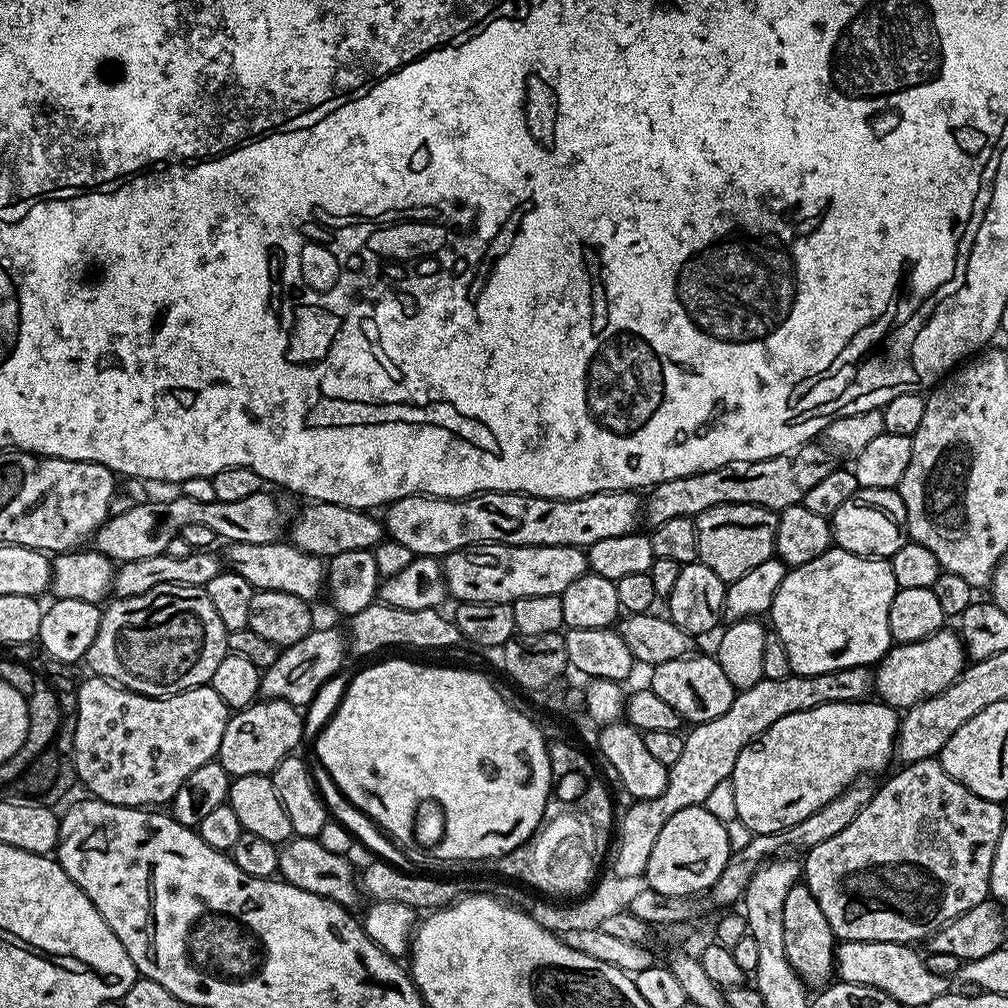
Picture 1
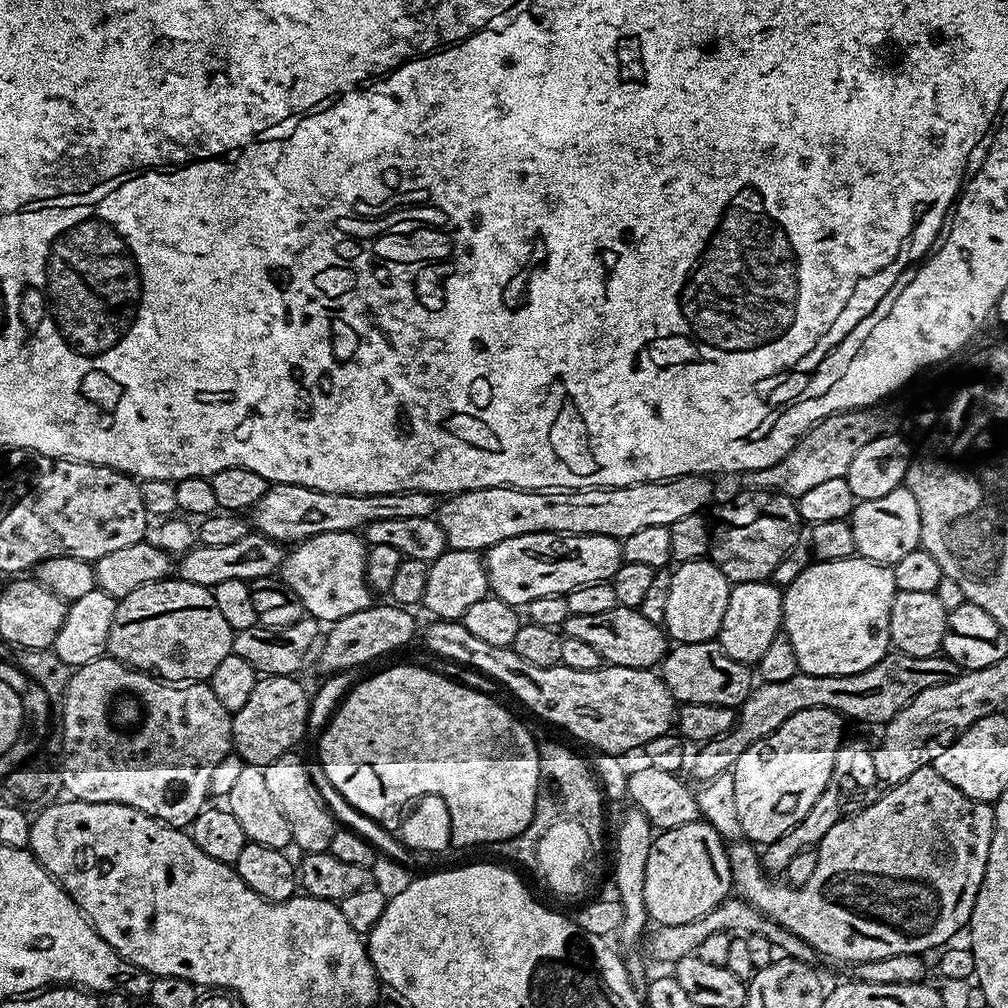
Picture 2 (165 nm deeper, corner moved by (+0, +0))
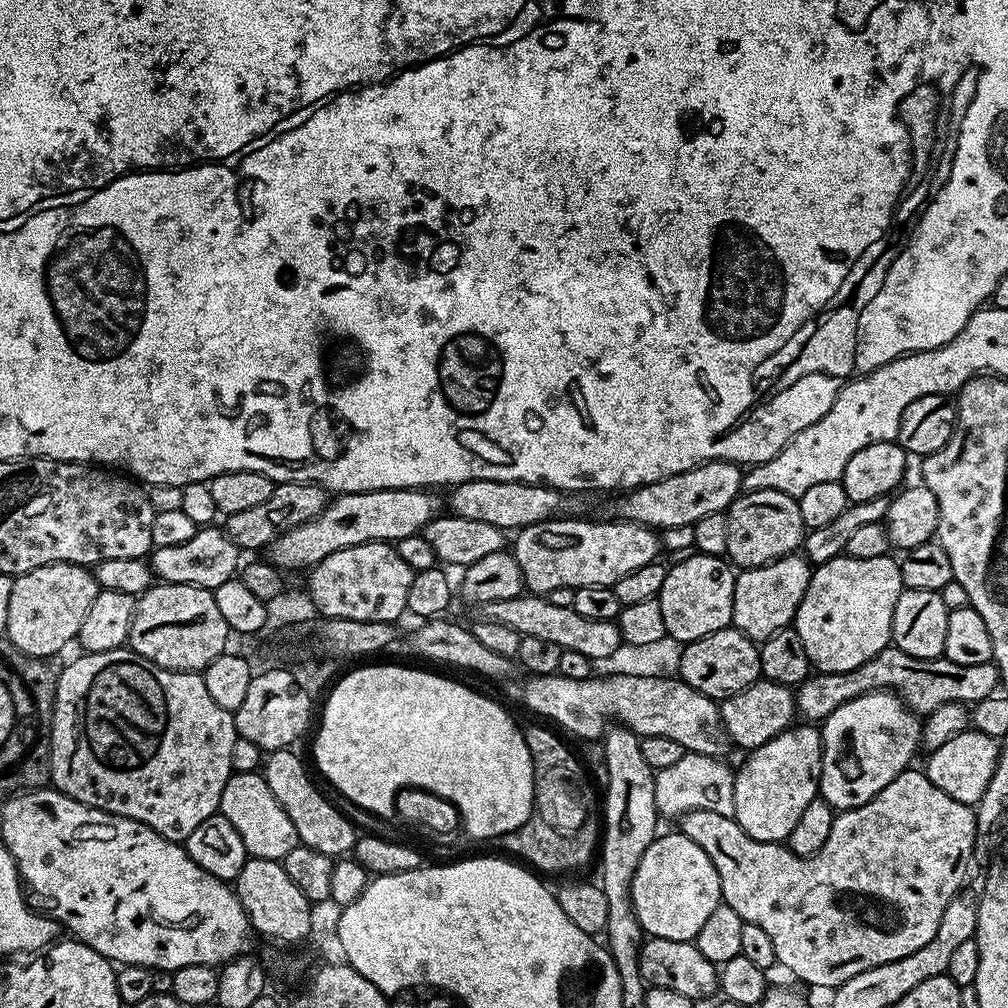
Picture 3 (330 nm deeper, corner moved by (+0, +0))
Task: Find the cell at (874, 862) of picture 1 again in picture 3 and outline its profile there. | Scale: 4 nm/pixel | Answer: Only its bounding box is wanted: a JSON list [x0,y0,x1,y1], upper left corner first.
[678,770,977,990]

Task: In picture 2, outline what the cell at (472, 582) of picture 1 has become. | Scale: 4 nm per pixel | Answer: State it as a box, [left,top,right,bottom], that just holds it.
[482,532,624,606]

